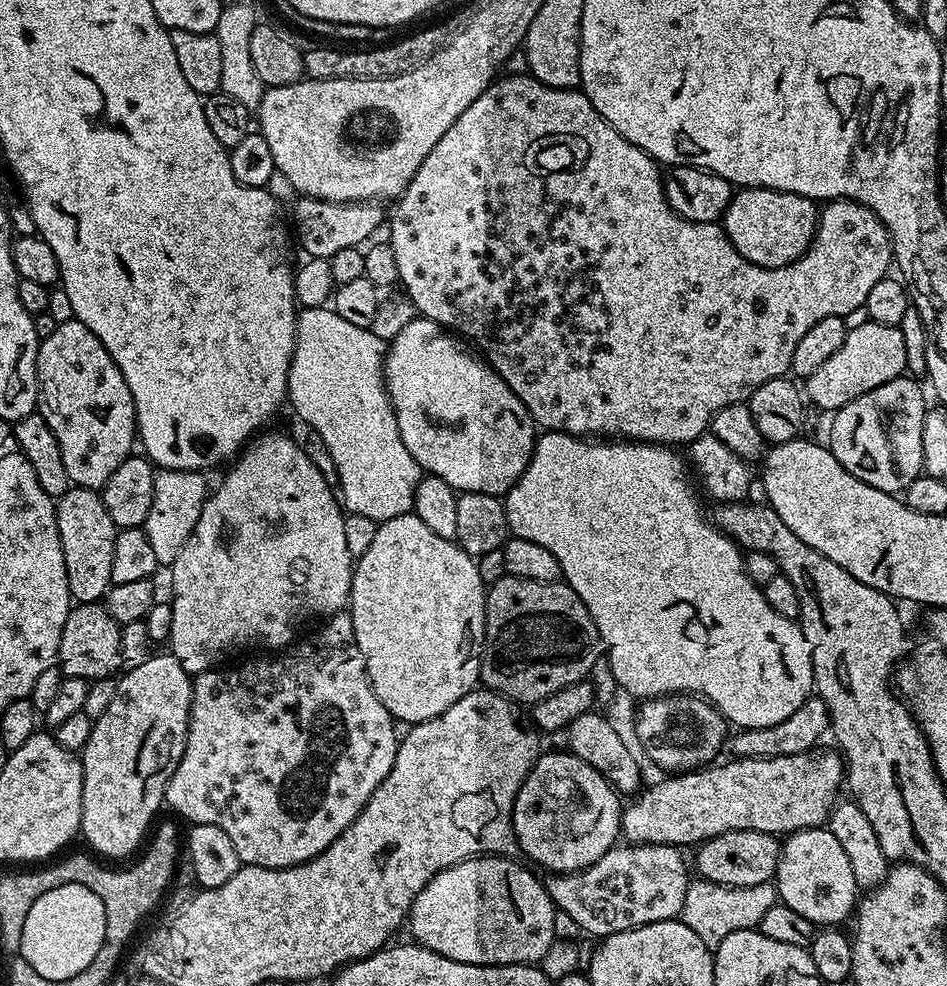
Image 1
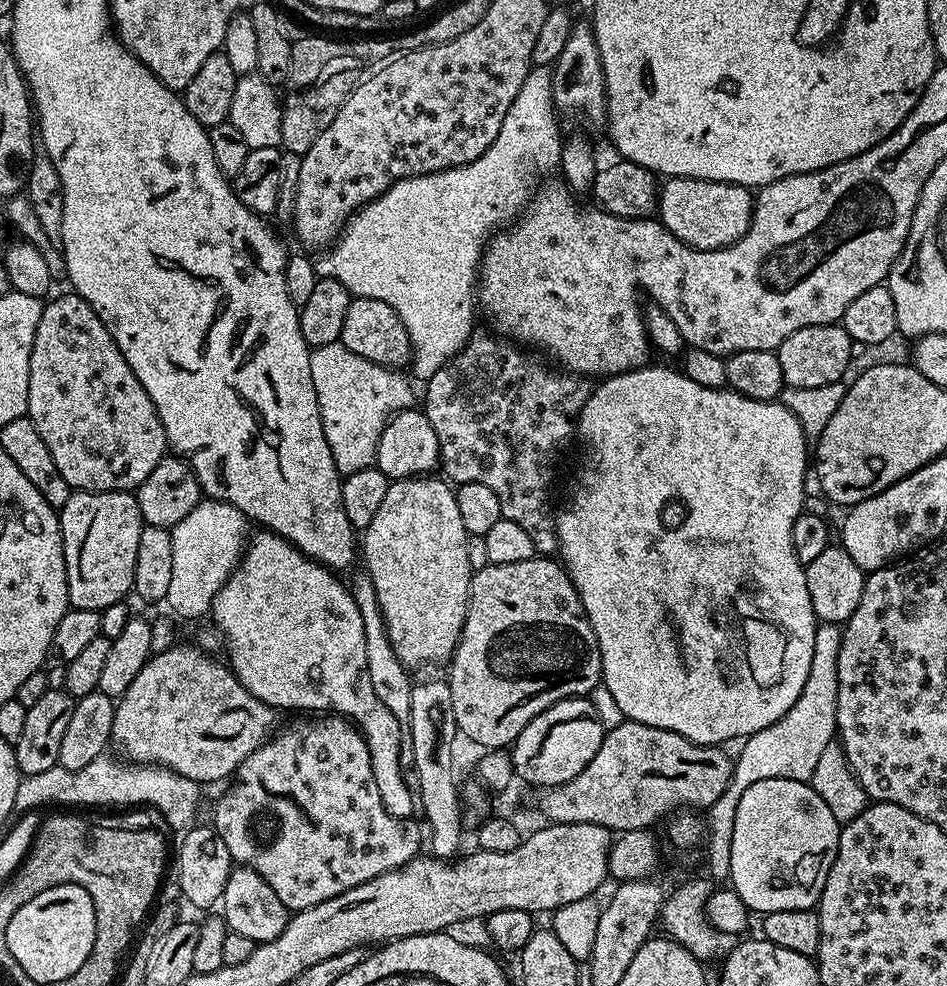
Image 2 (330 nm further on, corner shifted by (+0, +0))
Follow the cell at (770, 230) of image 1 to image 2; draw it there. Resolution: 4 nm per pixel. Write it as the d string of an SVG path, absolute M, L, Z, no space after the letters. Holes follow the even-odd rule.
M673 176L659 185L658 219L674 238L700 252L729 248L746 234L752 221L754 196L740 184Z

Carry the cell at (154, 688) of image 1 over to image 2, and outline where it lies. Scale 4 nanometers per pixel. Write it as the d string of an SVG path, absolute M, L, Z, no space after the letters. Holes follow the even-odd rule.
M177 643L164 653L151 656L146 666L138 670L138 678L130 682L130 690L116 700L112 744L117 748L115 751L129 762L159 764L161 768L171 768L180 776L190 778L195 784L207 786L227 776L229 779L254 750L270 739L277 727L278 712L266 702L254 698L254 694L238 682L227 663L219 664L215 655L199 646L191 646Z

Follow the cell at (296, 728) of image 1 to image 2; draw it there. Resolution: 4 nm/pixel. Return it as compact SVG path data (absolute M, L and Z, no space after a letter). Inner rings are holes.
M324 714L319 718L304 718L301 724L292 724L289 728L281 727L279 731L275 733L268 741L266 741L261 748L254 750L250 754L250 758L246 758L236 769L234 773L234 781L236 785L221 798L216 804L216 821L214 821L214 827L217 834L222 838L222 842L226 842L226 850L230 850L233 861L237 865L245 868L252 868L258 874L262 874L262 878L266 878L266 882L270 886L270 890L274 890L274 894L278 894L278 898L282 901L282 906L286 906L293 913L301 912L306 910L310 906L318 906L322 902L326 902L330 898L334 898L338 894L342 894L346 890L350 890L354 886L362 886L362 882L370 882L370 878L378 878L378 874L386 874L390 870L394 870L398 866L402 866L406 862L410 862L415 856L421 855L422 848L420 848L420 832L422 836L422 828L415 824L415 819L412 818L401 818L398 816L391 816L386 810L386 806L382 806L382 798L378 798L378 786L374 786L374 770L372 769L372 763L370 762L370 750L366 746L363 736L360 735L360 729L356 727L353 721L339 715L339 714Z

